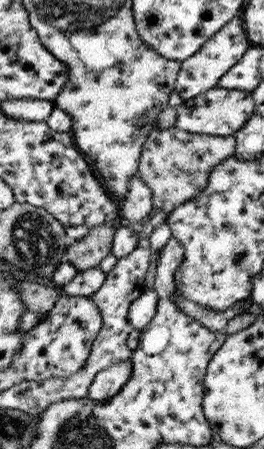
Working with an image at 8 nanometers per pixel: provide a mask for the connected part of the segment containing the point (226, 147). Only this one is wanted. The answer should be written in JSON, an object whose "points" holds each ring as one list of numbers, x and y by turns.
{"points":[[175,126,156,128,146,140,138,174,151,188,156,212,169,214,209,186,214,168,236,152,236,138,187,132]]}

